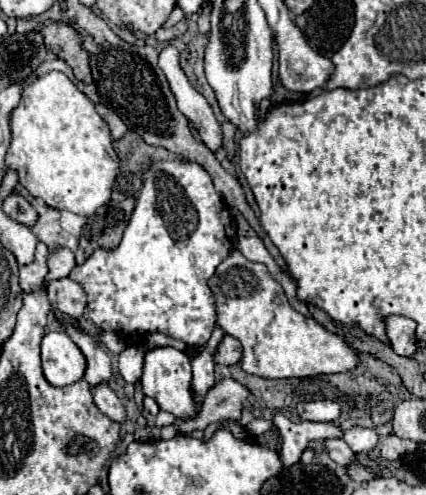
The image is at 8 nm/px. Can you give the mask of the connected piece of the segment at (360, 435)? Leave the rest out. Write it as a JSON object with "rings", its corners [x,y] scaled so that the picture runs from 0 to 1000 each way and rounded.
{"rings":[[[826,861],[803,877],[803,889],[831,909],[831,913],[869,913],[883,893],[887,877],[878,865],[854,865],[854,861]]]}

